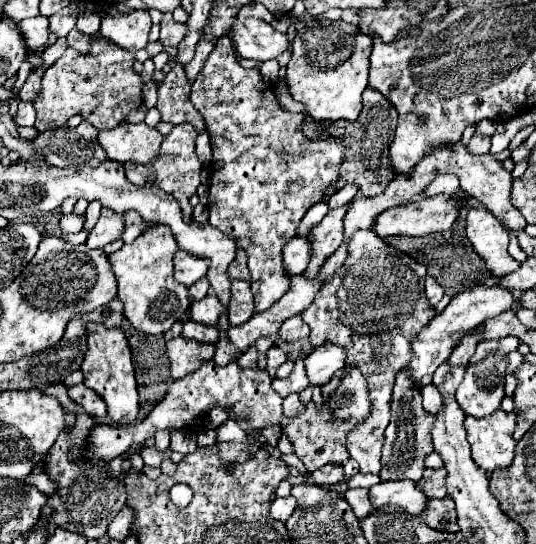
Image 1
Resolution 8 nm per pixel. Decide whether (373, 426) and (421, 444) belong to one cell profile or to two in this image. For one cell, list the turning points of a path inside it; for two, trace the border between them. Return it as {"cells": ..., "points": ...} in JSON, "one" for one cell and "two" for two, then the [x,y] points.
{"cells":"two","points":[[379,475],[382,468],[381,456],[385,441],[384,433],[392,418],[390,409],[392,389],[394,388],[396,375],[407,367]]}

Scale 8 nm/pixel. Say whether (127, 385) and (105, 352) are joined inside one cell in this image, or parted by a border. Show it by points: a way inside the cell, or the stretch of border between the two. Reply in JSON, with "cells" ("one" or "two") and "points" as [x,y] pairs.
{"cells":"one","points":[[115,369]]}

